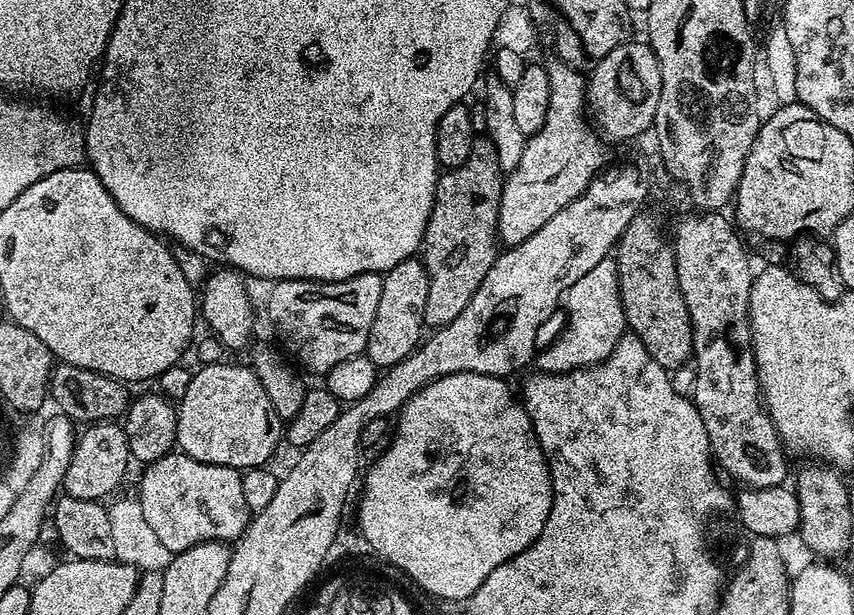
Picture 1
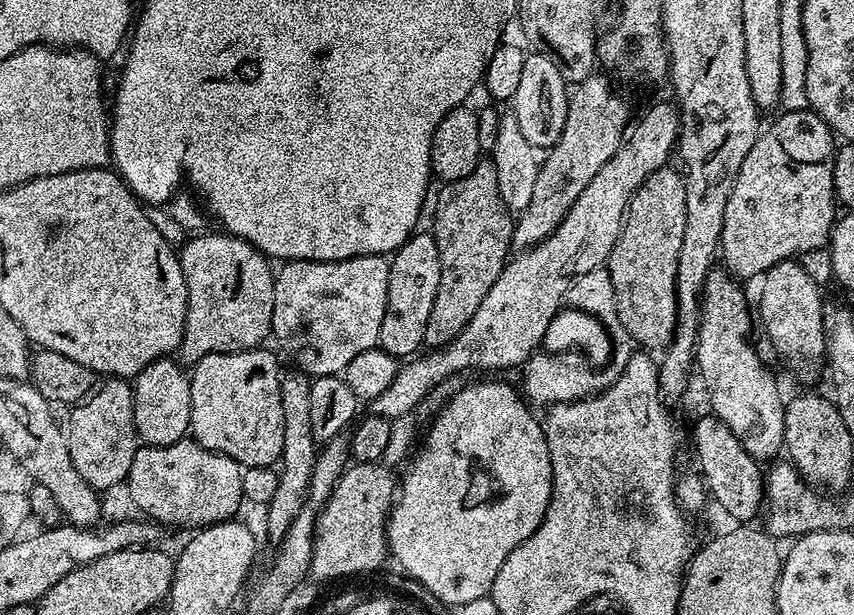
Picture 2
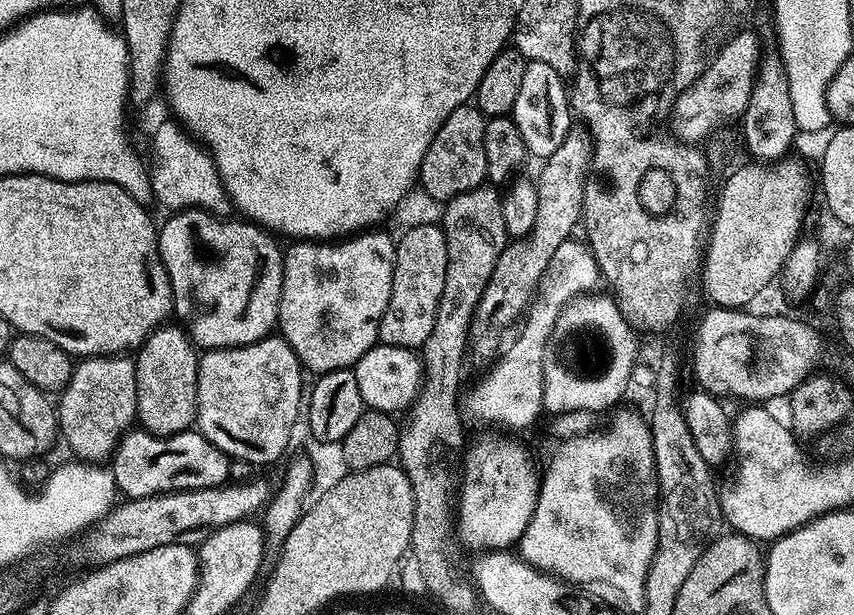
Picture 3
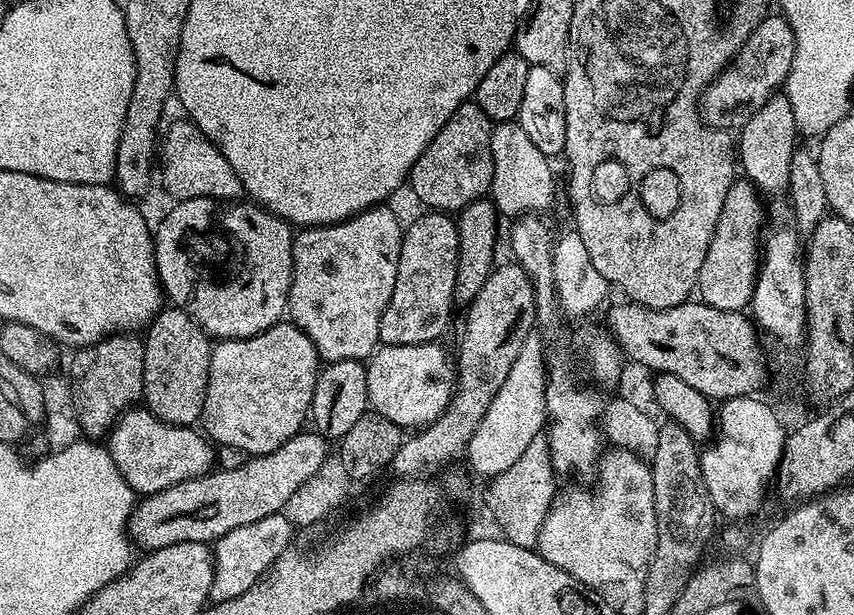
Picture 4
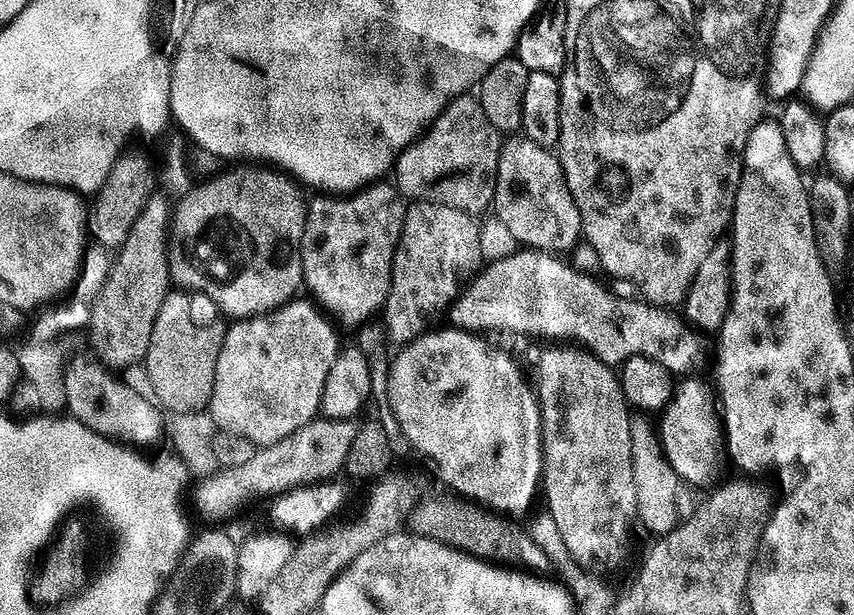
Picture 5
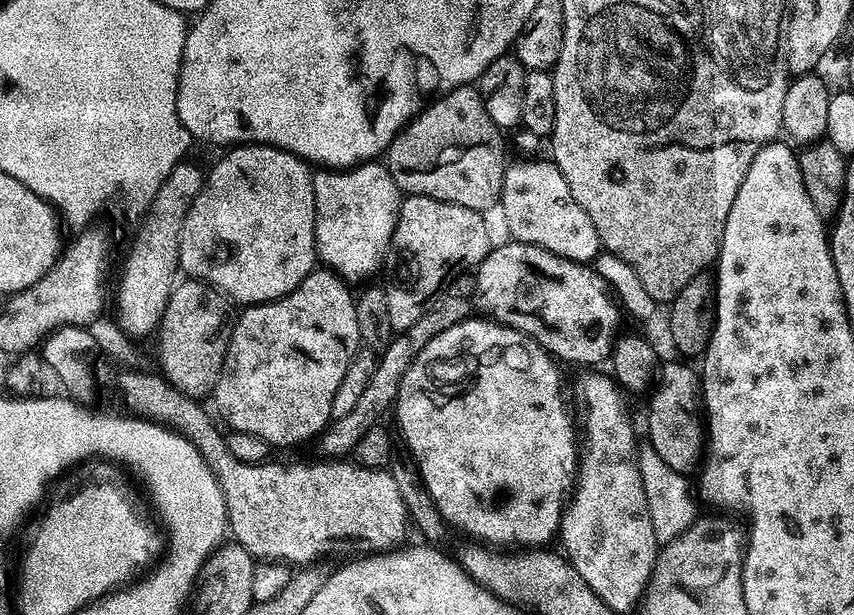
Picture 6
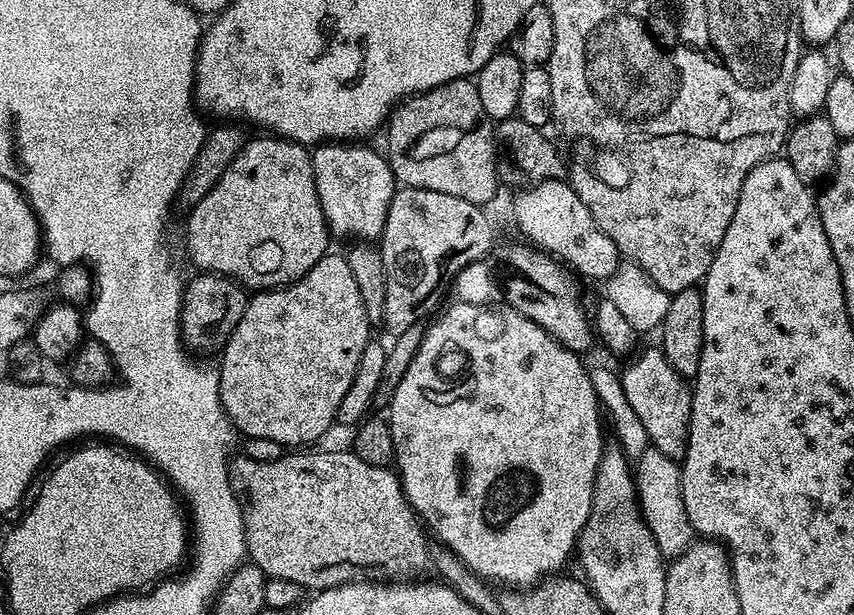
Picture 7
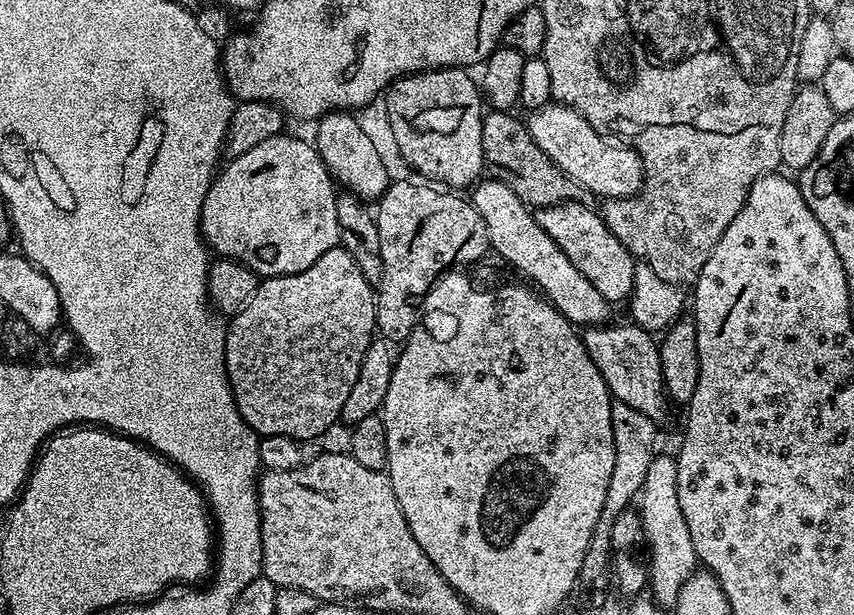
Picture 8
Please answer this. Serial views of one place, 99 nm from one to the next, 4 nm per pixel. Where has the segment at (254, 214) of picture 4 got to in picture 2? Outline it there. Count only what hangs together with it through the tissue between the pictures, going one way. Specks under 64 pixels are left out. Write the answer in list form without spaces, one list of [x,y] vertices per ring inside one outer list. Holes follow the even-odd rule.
[[[215,231],[193,235],[178,252],[186,282],[186,322],[178,362],[186,370],[206,354],[259,348],[272,330],[274,268],[269,257],[242,238]]]

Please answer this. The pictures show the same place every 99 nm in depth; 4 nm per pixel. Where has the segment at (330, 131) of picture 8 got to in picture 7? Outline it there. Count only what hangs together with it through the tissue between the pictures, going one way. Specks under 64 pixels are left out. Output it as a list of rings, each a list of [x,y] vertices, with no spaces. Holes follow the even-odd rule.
[[[325,142],[311,149],[312,169],[314,170],[314,186],[318,190],[318,202],[322,206],[324,221],[333,237],[356,236],[360,242],[379,241],[386,224],[386,214],[390,210],[390,202],[394,198],[398,181],[387,159],[380,156],[364,142]]]

